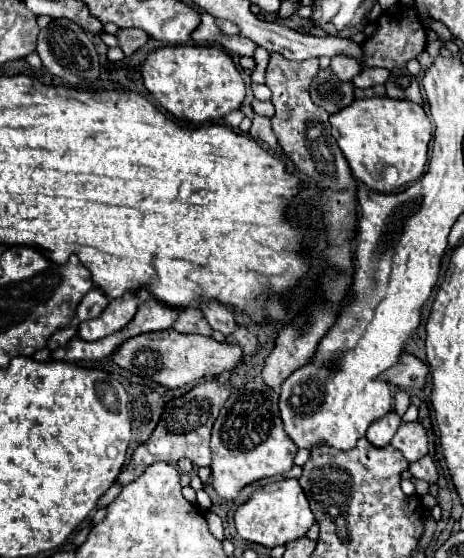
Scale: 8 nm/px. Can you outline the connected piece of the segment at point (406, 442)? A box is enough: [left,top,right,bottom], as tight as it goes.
[391,423,427,461]

